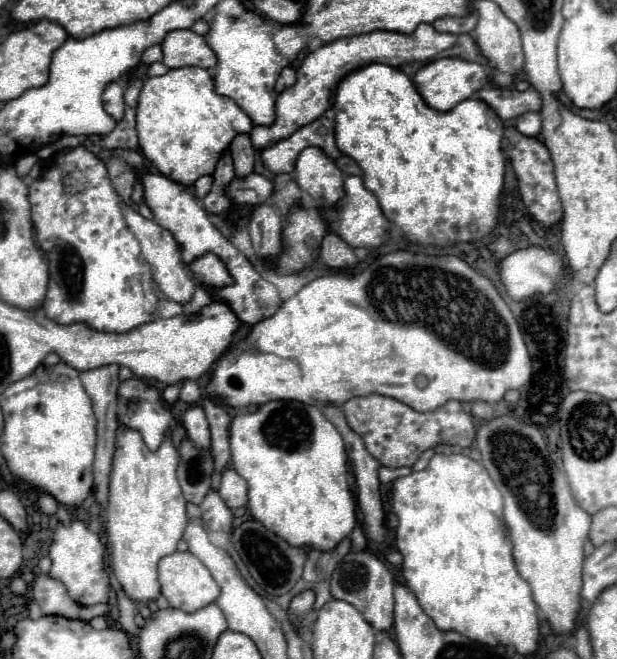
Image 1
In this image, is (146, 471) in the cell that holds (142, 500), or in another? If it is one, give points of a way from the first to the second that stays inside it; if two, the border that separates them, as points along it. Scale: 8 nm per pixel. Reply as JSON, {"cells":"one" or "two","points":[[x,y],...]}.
{"cells":"one","points":[[141,499]]}

